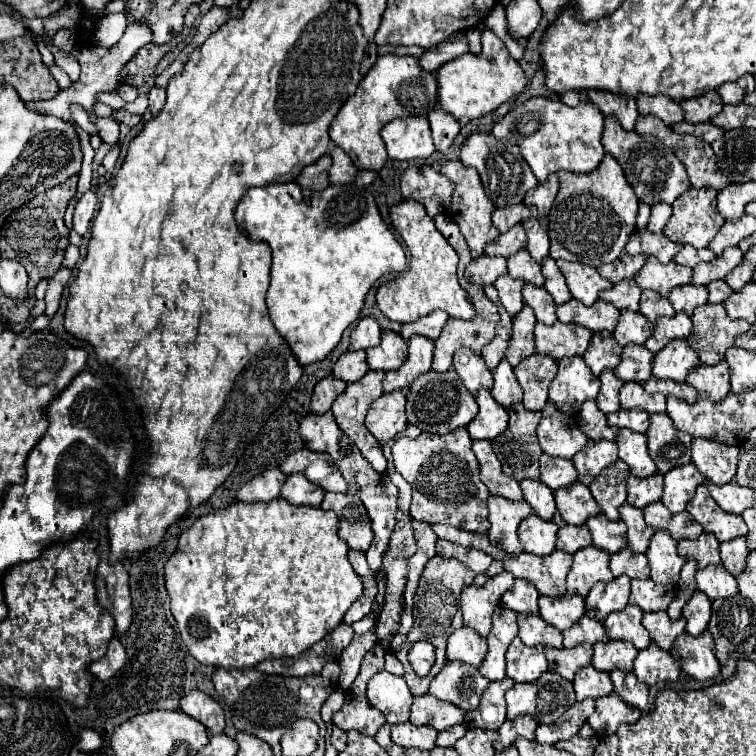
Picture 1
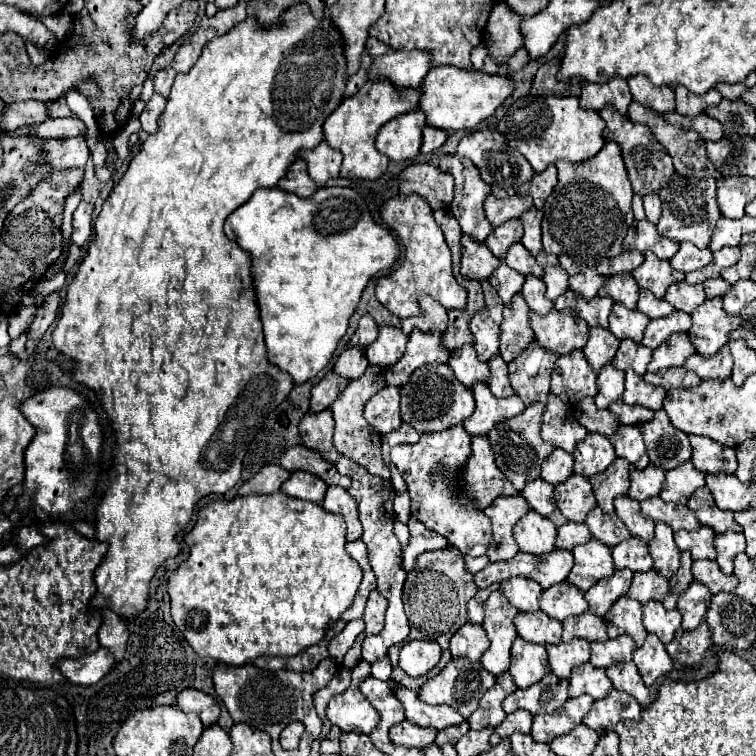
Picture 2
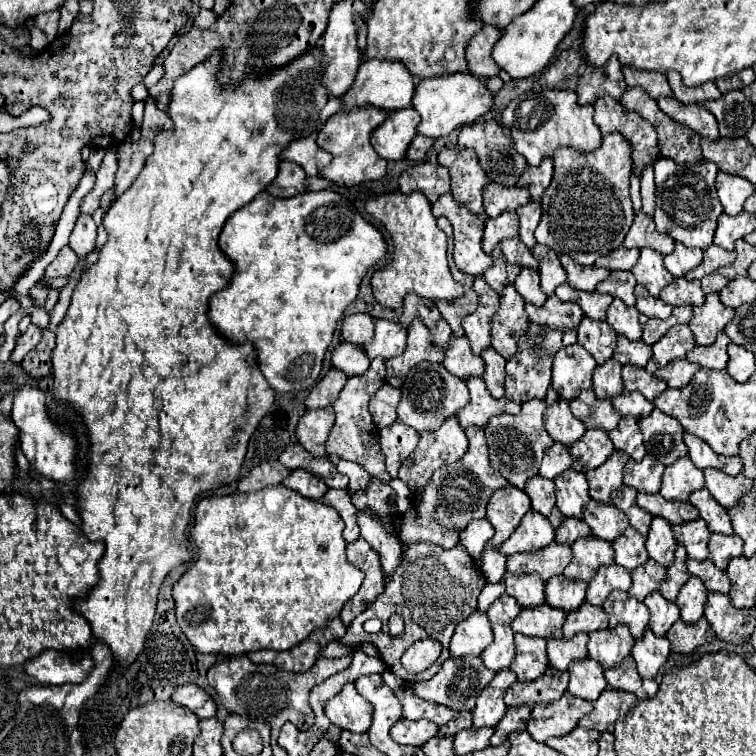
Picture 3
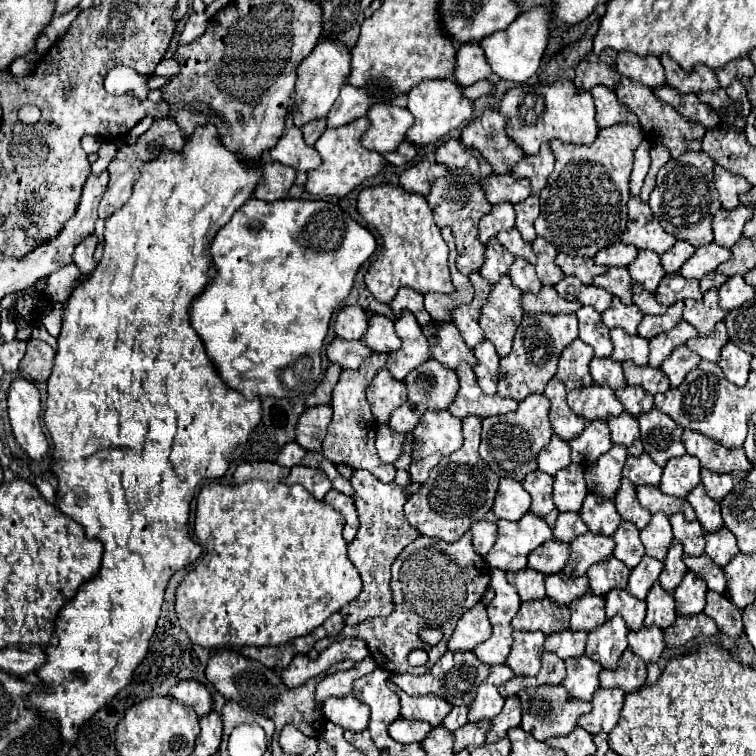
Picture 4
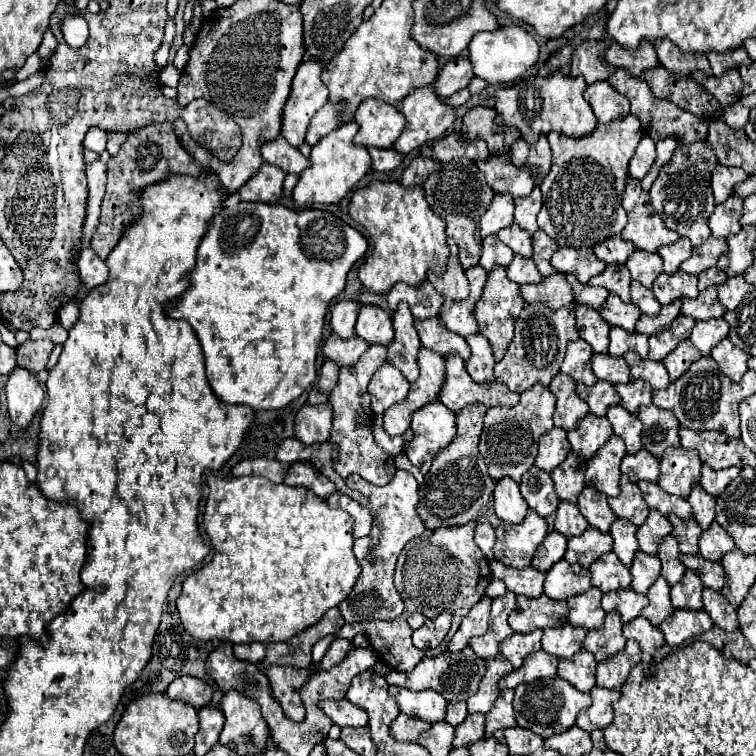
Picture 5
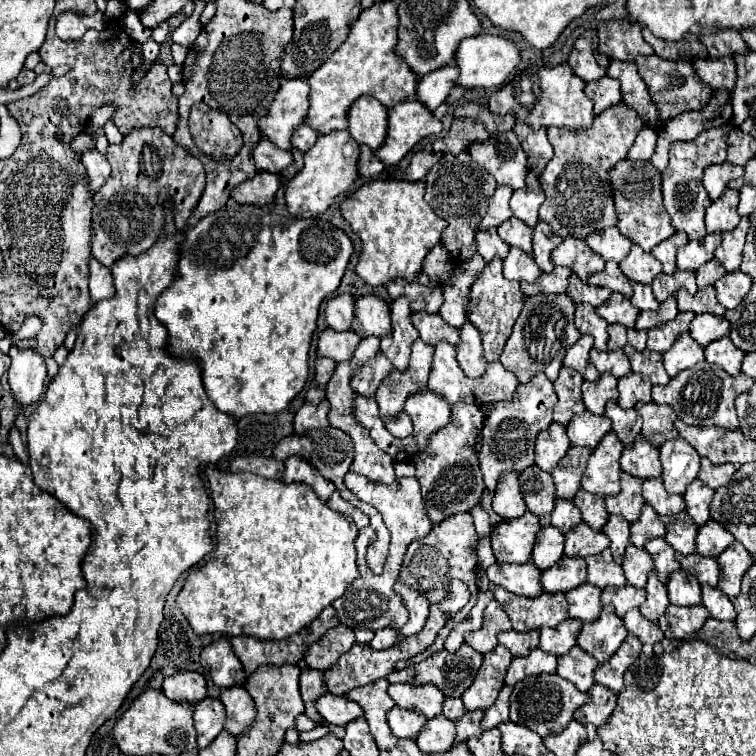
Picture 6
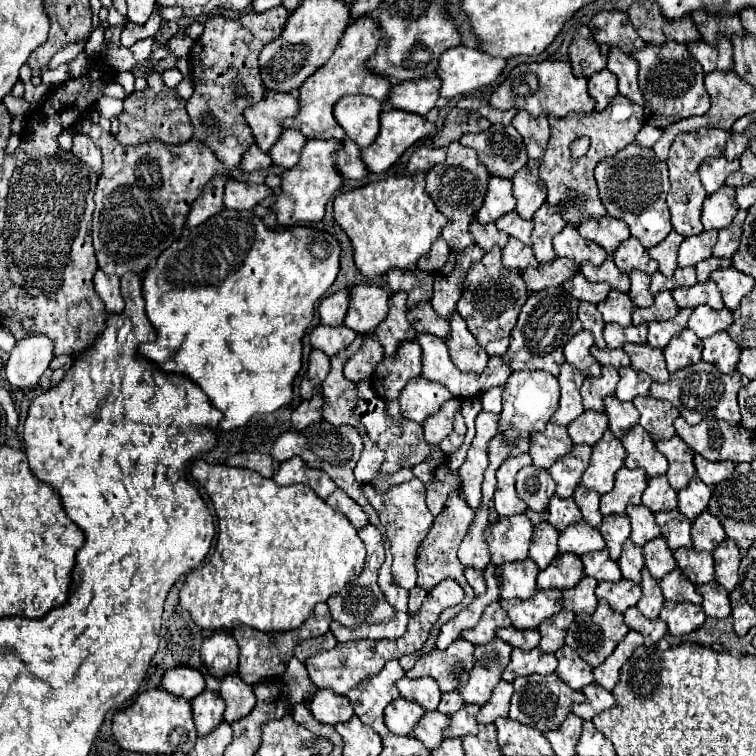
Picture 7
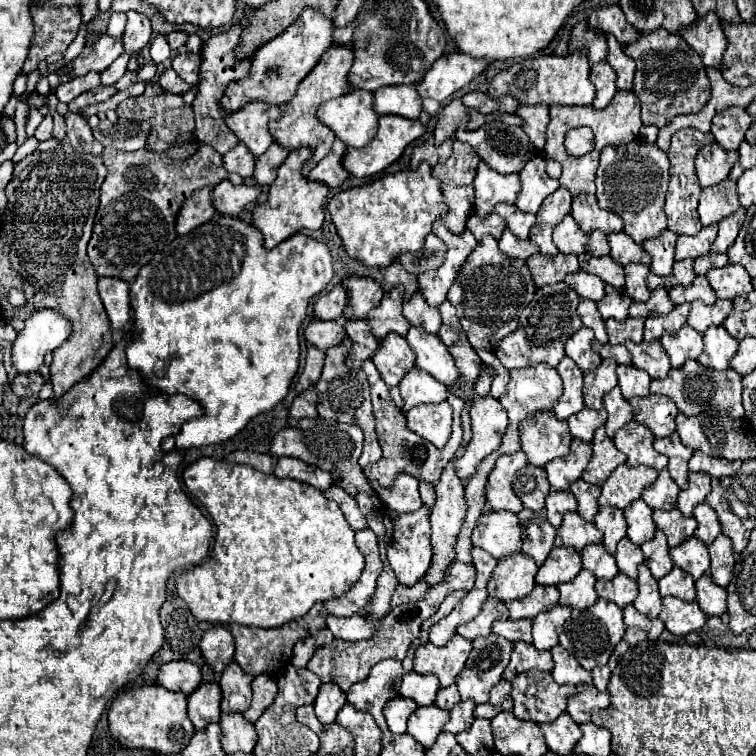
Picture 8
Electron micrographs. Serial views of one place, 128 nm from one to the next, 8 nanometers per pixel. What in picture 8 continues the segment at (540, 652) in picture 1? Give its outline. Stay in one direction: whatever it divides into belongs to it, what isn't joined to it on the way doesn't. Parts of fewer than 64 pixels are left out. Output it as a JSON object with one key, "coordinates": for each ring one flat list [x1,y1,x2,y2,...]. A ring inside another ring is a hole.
{"coordinates":[[498,620,492,624,492,632,508,638,510,642,532,642,532,620]]}

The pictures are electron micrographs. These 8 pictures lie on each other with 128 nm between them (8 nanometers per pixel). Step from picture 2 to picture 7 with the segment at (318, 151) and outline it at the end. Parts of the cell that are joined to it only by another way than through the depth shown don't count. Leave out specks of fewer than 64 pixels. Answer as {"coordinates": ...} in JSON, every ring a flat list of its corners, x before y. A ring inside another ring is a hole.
{"coordinates":[[252,144,240,160,240,172,242,174,250,174,256,170,268,170,270,166,272,166,272,160,268,160,268,154,260,152,260,148,256,148,256,144]]}

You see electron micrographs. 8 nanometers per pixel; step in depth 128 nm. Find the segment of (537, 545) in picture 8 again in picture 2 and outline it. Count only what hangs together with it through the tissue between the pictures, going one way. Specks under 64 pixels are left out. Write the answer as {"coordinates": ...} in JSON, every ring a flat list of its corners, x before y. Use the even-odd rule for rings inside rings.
{"coordinates":[[556,548,556,550,552,550,548,554,540,554,540,556,518,552,508,562,488,564,486,570,482,570,474,576,474,580,476,580,478,588,488,588,488,586,508,580,508,578,528,576,546,590,552,584,566,580,572,566,574,566,574,556,570,550]]}

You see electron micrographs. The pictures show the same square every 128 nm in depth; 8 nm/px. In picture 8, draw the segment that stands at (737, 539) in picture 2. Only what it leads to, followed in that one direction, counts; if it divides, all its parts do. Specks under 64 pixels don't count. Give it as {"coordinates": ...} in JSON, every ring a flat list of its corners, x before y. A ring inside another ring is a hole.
{"coordinates":[[702,502,694,508,694,518,698,522,698,528,696,528,694,536,700,538,704,544,710,544,722,532,716,512,706,502]]}

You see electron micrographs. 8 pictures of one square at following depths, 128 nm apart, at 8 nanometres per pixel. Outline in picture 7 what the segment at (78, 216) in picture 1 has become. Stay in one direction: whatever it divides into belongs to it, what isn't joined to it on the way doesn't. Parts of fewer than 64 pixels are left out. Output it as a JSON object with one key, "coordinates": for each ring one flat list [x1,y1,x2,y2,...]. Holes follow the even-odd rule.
{"coordinates":[[98,270,94,276,94,288,96,288,98,296,104,300,108,314,122,314,124,300,120,294,120,278,118,276,108,276]]}

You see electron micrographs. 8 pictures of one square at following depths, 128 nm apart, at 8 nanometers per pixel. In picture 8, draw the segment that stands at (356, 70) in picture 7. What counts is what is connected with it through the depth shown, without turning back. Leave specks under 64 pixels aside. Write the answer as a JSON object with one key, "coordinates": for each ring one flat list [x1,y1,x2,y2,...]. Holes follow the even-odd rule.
{"coordinates":[[330,46,328,52,324,52,324,56,318,60,318,64,312,68,312,72,300,82,300,88,296,92,296,96,284,106,284,114,278,120,272,120,268,124,268,130,272,134,272,138,288,148,288,150,296,150,296,148,314,148,310,160,304,162,302,166,302,176,308,176,310,170,318,164,318,160,328,152,328,148,332,146,332,140,336,136,332,136,332,132,328,132,328,128,324,128,324,124,318,124,316,120,316,108,332,98,338,98,344,92,350,92,350,84,348,84,348,68,352,66,352,48,350,46]]}

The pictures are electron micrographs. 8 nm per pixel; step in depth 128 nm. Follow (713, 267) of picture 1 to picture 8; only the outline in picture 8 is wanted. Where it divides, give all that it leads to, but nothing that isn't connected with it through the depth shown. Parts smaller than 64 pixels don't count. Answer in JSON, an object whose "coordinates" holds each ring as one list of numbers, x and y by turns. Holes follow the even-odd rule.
{"coordinates":[[712,224,712,226,704,226,694,236,678,236,674,258,684,260,684,258,698,258,702,254,708,254,710,246,716,238,716,232,718,232,718,226]]}

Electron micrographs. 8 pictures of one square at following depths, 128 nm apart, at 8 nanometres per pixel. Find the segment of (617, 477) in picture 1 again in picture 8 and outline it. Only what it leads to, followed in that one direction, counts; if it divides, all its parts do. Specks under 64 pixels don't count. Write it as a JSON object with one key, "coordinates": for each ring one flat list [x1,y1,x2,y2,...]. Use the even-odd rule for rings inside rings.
{"coordinates":[[598,428,592,440,592,448,594,454,586,466,586,470,582,472,582,480,602,486,602,480,606,480,606,476,610,476,610,472,626,462,626,456,612,444,612,440,606,436,604,428]]}

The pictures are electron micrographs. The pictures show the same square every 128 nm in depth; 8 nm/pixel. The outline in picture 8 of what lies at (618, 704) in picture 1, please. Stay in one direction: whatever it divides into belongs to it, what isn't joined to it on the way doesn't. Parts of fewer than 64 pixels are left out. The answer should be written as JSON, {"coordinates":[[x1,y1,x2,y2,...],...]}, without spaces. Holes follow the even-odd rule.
{"coordinates":[[580,684,576,686,576,694,568,698,566,712,572,716,574,722,590,722,590,712,594,708,606,708,610,704,608,692,596,690,594,684]]}

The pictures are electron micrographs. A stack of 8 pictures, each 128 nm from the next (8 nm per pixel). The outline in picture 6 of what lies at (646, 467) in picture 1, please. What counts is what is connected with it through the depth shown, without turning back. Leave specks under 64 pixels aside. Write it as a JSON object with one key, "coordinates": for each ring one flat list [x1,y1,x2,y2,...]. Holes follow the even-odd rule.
{"coordinates":[[616,402,606,404,606,416,612,420,612,430,622,440,624,446,632,446,634,438,640,434,642,418,634,408,620,408]]}

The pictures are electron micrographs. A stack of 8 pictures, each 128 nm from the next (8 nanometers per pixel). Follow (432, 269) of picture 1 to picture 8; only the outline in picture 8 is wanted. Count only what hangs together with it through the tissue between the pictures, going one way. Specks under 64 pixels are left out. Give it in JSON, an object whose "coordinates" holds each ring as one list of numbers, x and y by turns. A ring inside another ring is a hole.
{"coordinates":[[422,162,418,170,400,170,370,184,338,192,326,208,346,252,366,266,378,268,392,264,402,252,420,250,432,230,432,222,446,212,440,180,432,176,432,168,426,162]]}

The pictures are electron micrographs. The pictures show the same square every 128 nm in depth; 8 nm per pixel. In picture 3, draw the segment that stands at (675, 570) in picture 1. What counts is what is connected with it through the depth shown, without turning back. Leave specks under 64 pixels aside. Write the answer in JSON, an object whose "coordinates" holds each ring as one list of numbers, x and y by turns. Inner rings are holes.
{"coordinates":[[658,516,652,520,650,532,648,532,648,538,646,538,646,550,648,550,650,558,656,560,658,564,662,564,666,568,668,568,668,564,672,564,676,540,674,540,674,534,670,530,668,520,658,518]]}

